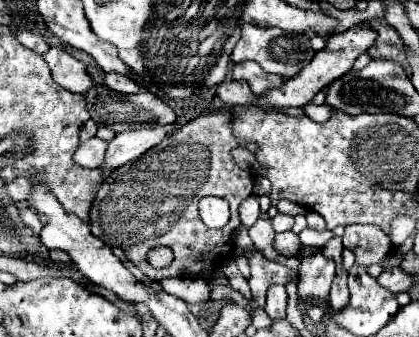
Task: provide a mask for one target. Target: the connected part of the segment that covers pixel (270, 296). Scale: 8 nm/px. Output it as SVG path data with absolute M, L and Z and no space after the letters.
M273 283L267 289L267 303L265 303L265 311L271 319L283 319L285 317L285 309L287 309L287 293L285 293L285 285L277 285Z

